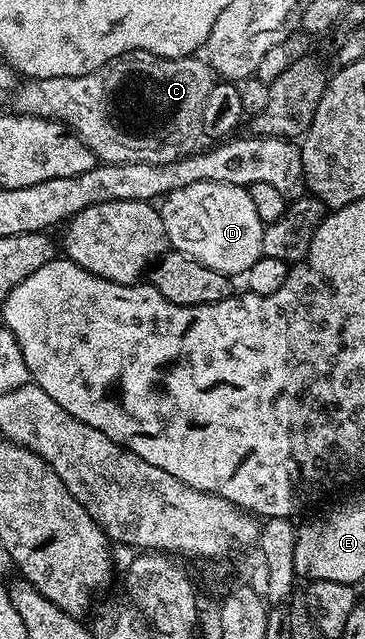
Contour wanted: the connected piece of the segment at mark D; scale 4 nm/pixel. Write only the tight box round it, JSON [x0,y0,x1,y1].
[161,181,265,275]

